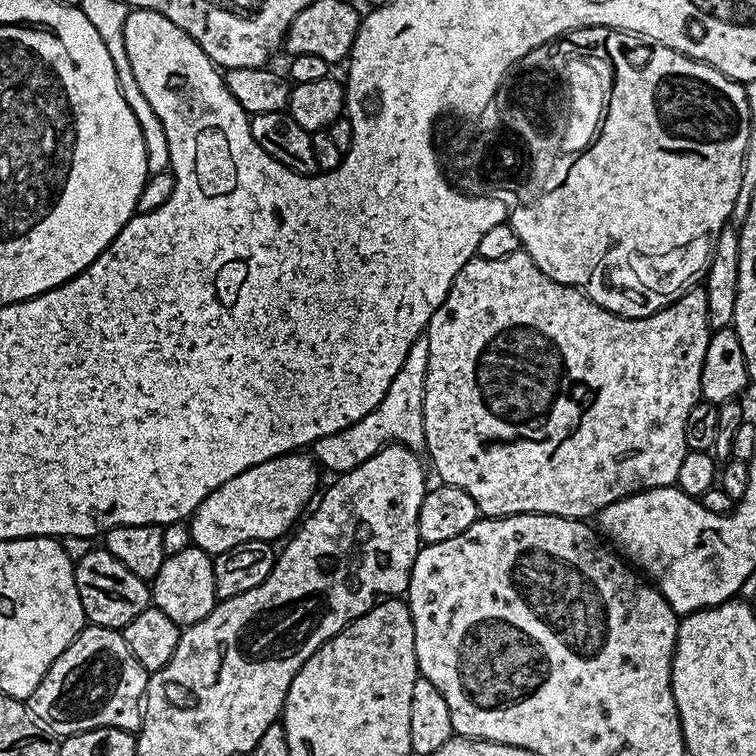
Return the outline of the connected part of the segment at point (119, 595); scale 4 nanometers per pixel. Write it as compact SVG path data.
M102 546L82 553L74 567L78 598L82 602L84 619L89 625L122 630L152 604L149 581L138 578L134 570L126 570L126 566L122 566L122 562L118 562L118 558L114 558L114 554L110 554Z

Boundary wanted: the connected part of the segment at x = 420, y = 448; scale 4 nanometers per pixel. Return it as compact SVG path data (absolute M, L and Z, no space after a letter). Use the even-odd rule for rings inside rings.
M421 334L413 340L406 354L406 362L402 362L402 370L394 374L394 382L390 382L390 390L386 390L382 402L378 402L378 406L370 410L370 414L366 414L349 428L335 432L333 436L323 436L316 441L314 456L321 469L329 468L332 474L349 472L388 444L405 444L417 454L425 451L424 391L429 358L428 338L427 335Z

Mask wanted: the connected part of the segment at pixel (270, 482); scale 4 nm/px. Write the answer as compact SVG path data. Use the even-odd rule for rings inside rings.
M304 450L287 452L285 456L270 458L250 466L250 470L242 470L242 474L230 478L230 482L222 482L222 486L215 488L196 507L187 525L191 543L215 558L222 554L222 550L238 546L238 542L276 542L301 519L302 513L317 495L319 474L317 461Z

